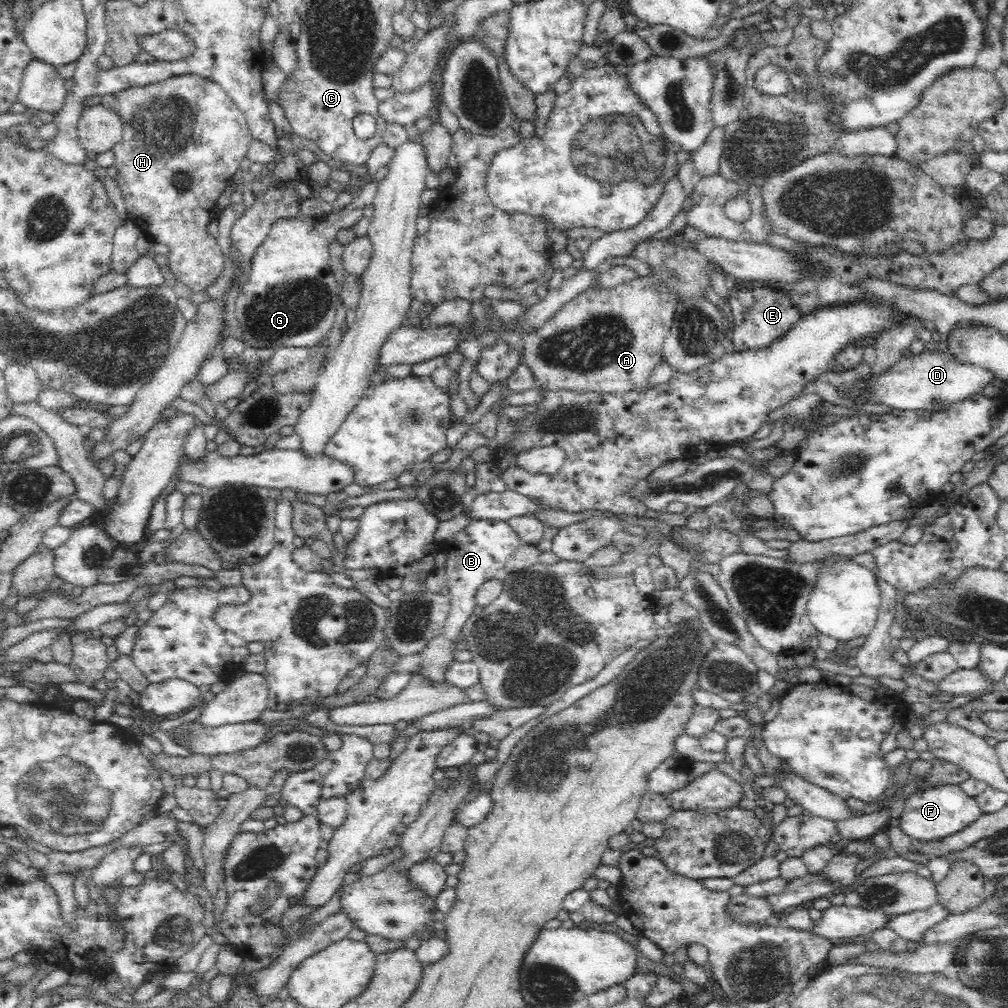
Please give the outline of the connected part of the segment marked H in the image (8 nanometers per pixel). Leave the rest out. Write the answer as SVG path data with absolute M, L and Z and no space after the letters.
M182 74L147 86L125 88L117 92L115 98L117 113L120 115L122 122L124 122L124 133L122 140L114 146L112 152L115 158L114 165L116 165L119 170L116 178L125 200L128 220L135 222L140 227L142 235L149 238L154 243L161 242L170 247L167 257L169 259L169 268L177 277L176 282L186 284L194 293L202 292L202 289L206 289L210 284L214 283L225 267L220 245L218 245L216 239L208 233L206 226L210 224L213 218L213 212L217 209L216 204L218 198L222 196L222 192L226 190L226 187L232 184L234 172L236 172L237 168L245 166L247 163L247 148L250 142L254 140L250 132L250 127L248 127L248 121L245 119L244 113L238 108L238 105L234 103L230 95L226 94L226 91L222 89L222 86L218 84L218 82L207 80L198 74Z

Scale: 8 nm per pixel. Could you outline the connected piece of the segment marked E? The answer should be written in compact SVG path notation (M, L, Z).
M770 288L752 290L754 304L745 310L745 322L741 326L729 328L729 337L734 345L734 353L754 351L771 346L775 341L784 337L802 318L803 313L795 306L790 294L774 292Z

